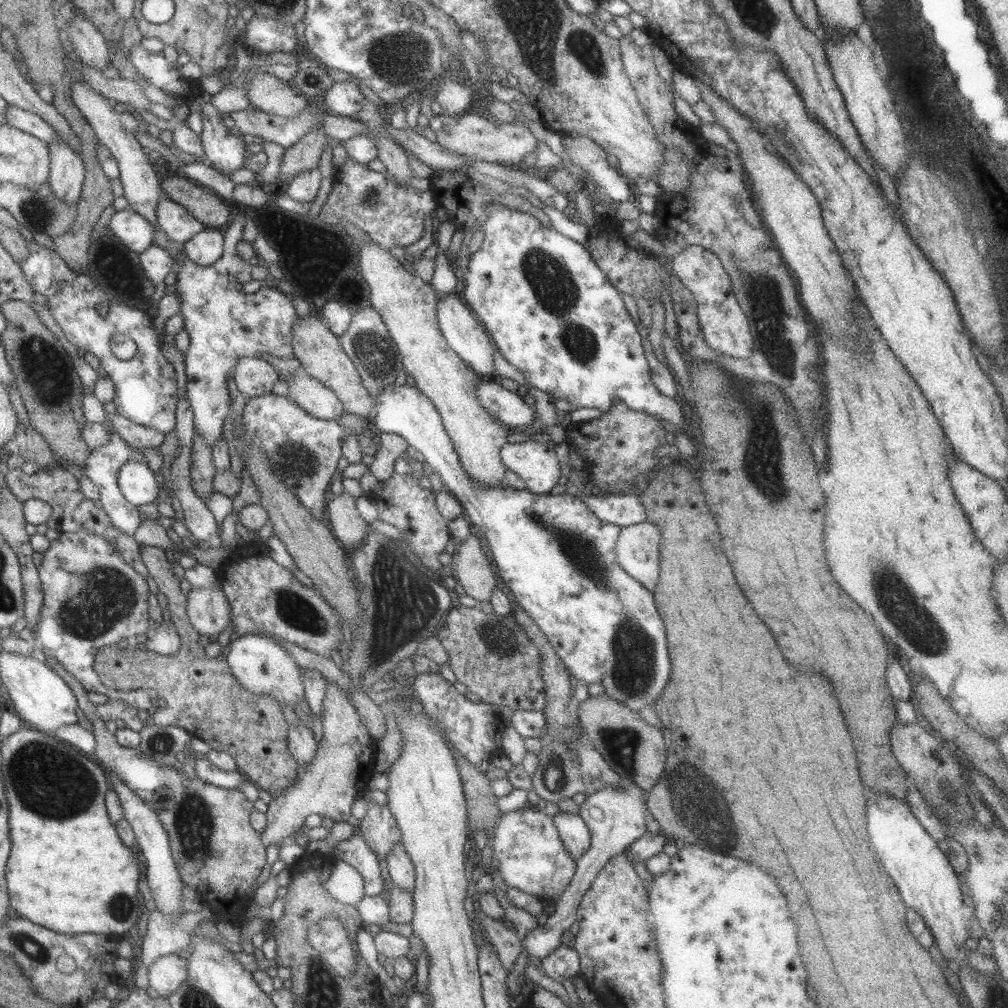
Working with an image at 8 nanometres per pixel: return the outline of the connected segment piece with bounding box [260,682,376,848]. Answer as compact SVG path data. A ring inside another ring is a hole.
M327 682L322 703L323 717L319 720L323 734L316 755L309 764L299 764L293 784L268 804L266 827L260 832L265 848L269 845L280 846L285 838L303 825L309 814L328 816L334 822L347 820L351 804L363 794L368 778L374 772L376 741L360 721L348 694L334 682Z

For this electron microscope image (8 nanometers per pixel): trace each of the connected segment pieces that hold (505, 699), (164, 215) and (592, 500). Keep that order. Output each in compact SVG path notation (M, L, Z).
M479 606L451 607L443 625L433 635L447 653L447 664L456 682L463 684L481 702L507 706L512 711L542 710L545 693L539 670L541 659L511 614L483 613Z
M162 192L156 208L158 227L164 232L168 240L184 244L194 234L202 231L205 226L195 220L180 204L169 200Z
M625 492L605 495L605 497L582 495L582 502L603 523L615 524L620 528L646 521L646 514L639 495Z

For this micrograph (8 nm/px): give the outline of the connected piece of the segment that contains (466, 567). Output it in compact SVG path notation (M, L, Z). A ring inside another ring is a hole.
M474 531L465 541L457 543L453 554L453 577L465 595L479 602L488 602L496 588L498 574L491 570L491 560L482 540ZM486 551L486 554L485 554Z

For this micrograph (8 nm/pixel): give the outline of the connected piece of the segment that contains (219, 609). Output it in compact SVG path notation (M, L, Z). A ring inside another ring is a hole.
M220 584L211 588L192 588L186 598L186 615L197 634L214 640L227 628L230 604Z

